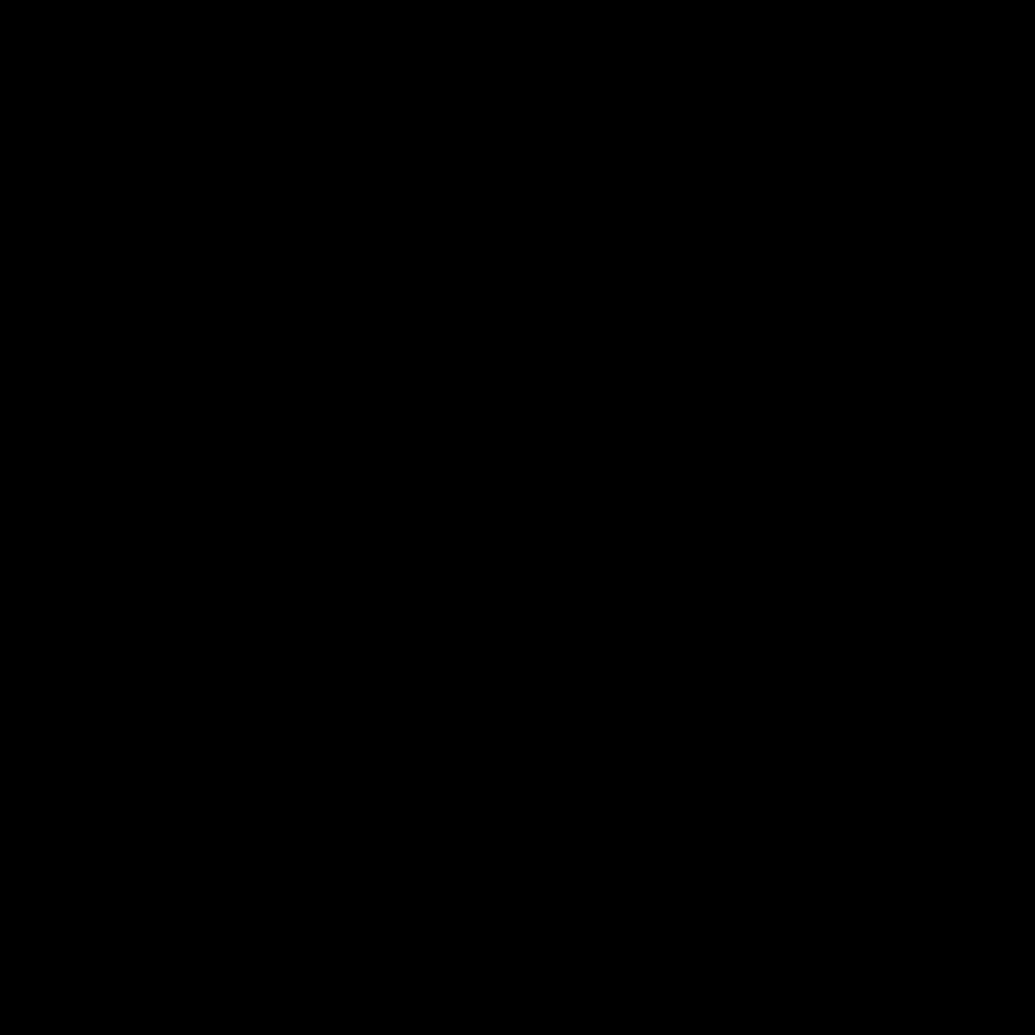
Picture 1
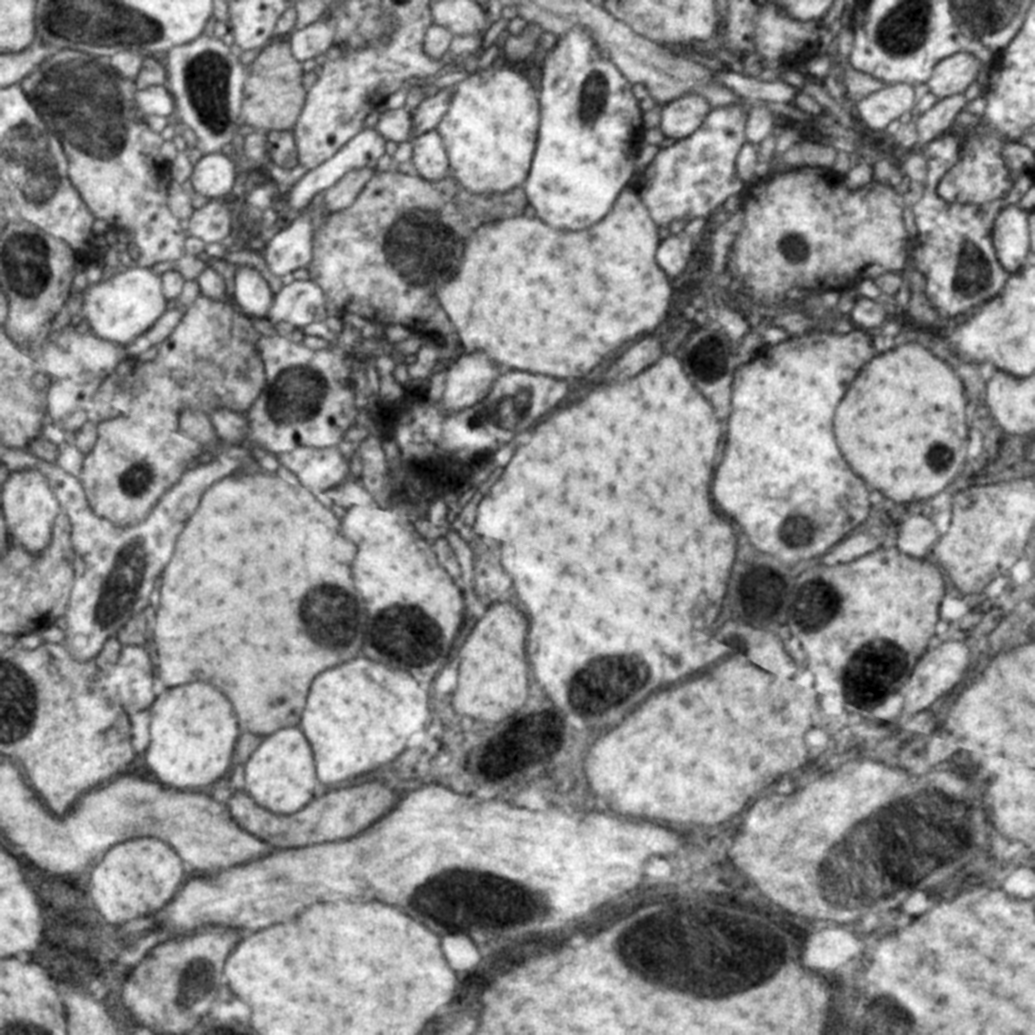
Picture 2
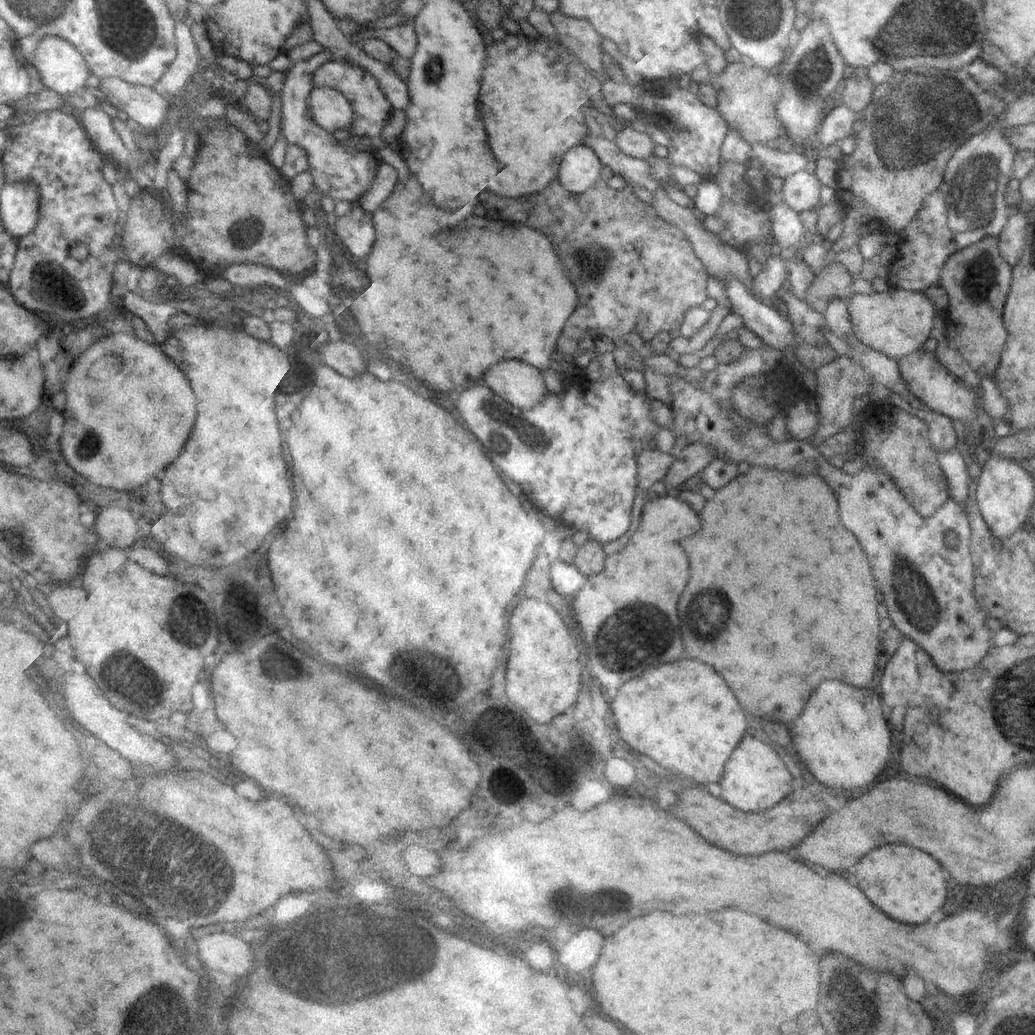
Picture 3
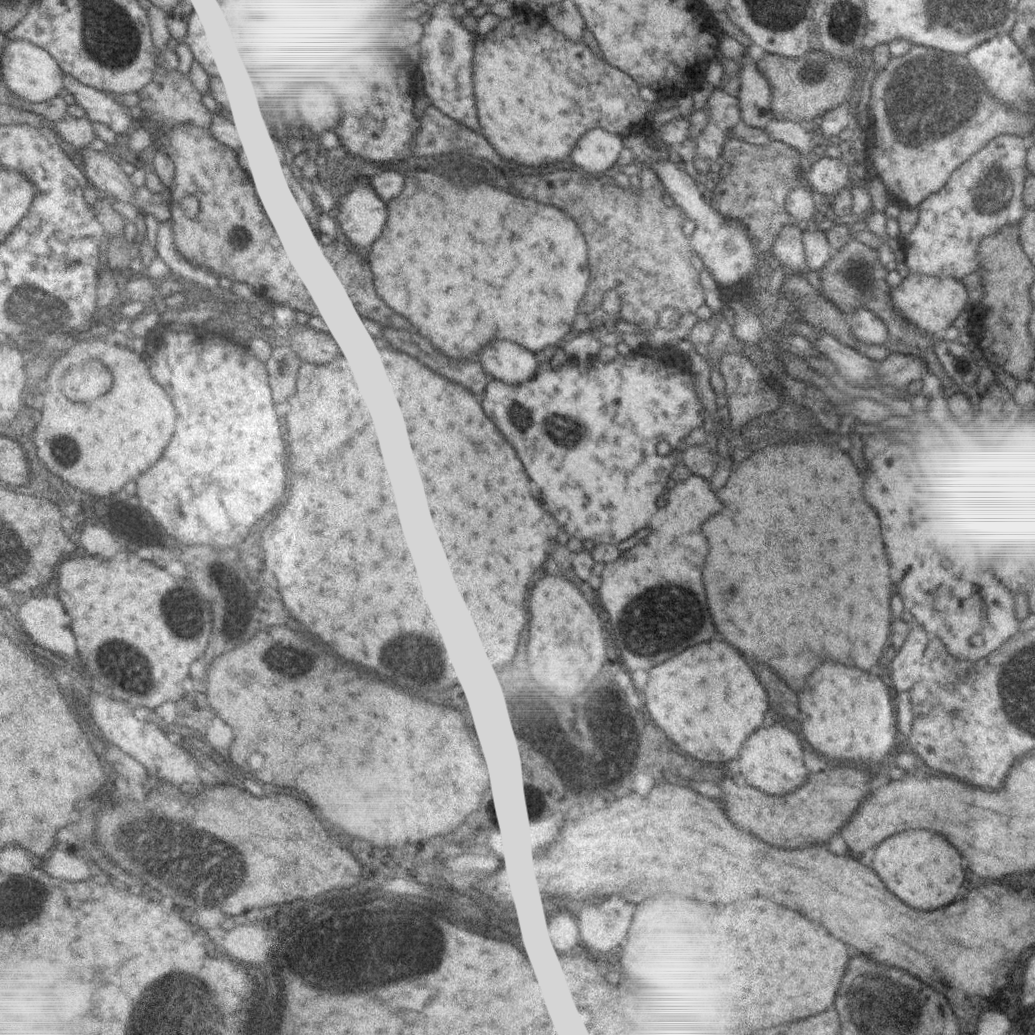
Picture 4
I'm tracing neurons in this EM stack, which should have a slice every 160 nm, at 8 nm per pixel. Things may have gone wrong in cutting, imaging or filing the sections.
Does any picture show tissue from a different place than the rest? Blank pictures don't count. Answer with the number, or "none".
none

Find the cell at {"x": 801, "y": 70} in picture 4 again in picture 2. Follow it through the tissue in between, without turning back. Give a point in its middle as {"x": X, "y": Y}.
{"x": 274, "y": 96}

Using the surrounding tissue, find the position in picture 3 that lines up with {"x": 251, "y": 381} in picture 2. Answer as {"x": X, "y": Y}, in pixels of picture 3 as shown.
{"x": 757, "y": 397}

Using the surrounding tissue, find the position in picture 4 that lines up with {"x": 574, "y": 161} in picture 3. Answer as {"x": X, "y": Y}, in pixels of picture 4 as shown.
{"x": 592, "y": 149}

